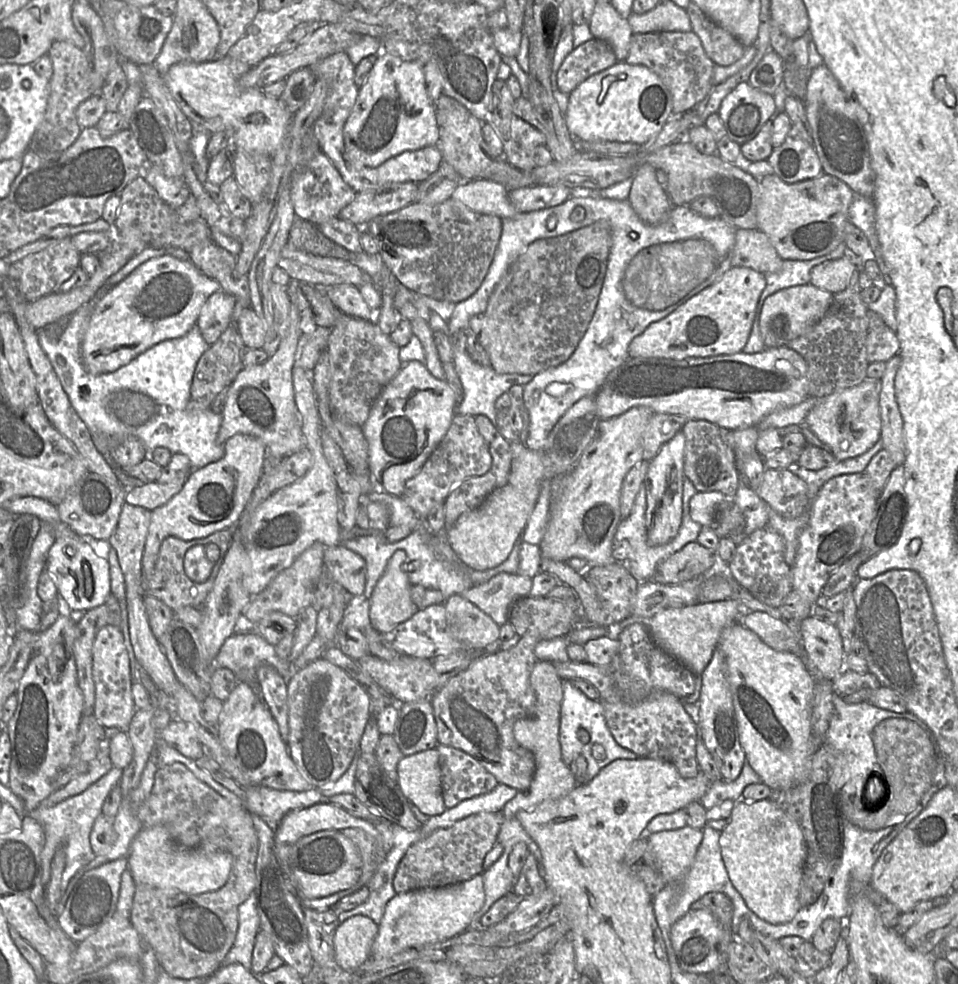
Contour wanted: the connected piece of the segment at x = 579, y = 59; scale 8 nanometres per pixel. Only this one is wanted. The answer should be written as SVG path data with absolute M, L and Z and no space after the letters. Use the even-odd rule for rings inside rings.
M592 38L566 56L556 74L558 89L569 95L581 82L616 62L612 48L606 42Z

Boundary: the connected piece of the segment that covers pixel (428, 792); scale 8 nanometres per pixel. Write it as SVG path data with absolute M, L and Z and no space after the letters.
M436 748L403 756L397 764L397 783L404 796L431 817L445 809Z

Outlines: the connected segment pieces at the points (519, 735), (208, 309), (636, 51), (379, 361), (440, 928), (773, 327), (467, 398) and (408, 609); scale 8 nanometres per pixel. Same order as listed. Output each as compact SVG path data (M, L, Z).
M537 661L530 675L530 685L536 696L534 713L517 720L513 725L516 741L534 755L535 772L526 790L517 791L502 809L504 819L514 818L520 811L531 810L546 800L568 795L576 786L576 780L569 767L563 762L559 742L560 709L563 699L562 679L559 678L553 663Z
M224 290L215 292L204 303L197 326L209 345L215 343L233 323L237 304L236 299Z
M652 32L633 34L627 64L643 65L656 73L672 97L672 115L693 109L713 87L714 63L706 55L699 37L690 32Z
M340 315L330 329L327 352L330 366L329 397L337 414L362 427L384 387L401 369L399 347L375 322Z
M482 875L446 887L425 888L395 895L386 905L370 957L384 958L419 945L444 942L465 932L483 907Z
M812 284L785 288L770 295L760 314L760 331L766 348L785 346L817 323L833 301L833 294Z
M453 351L452 363L463 387L463 399L455 414L484 415L497 426L495 402L515 385L519 374L499 374L491 365L475 362L467 351Z
M405 551L393 553L368 599L370 624L381 634L391 631L417 611L411 598L412 584L401 567L405 559Z

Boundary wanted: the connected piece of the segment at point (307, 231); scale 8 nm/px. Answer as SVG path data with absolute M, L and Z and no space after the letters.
M298 217L290 228L287 244L313 255L350 260L344 248L325 237L317 226Z

